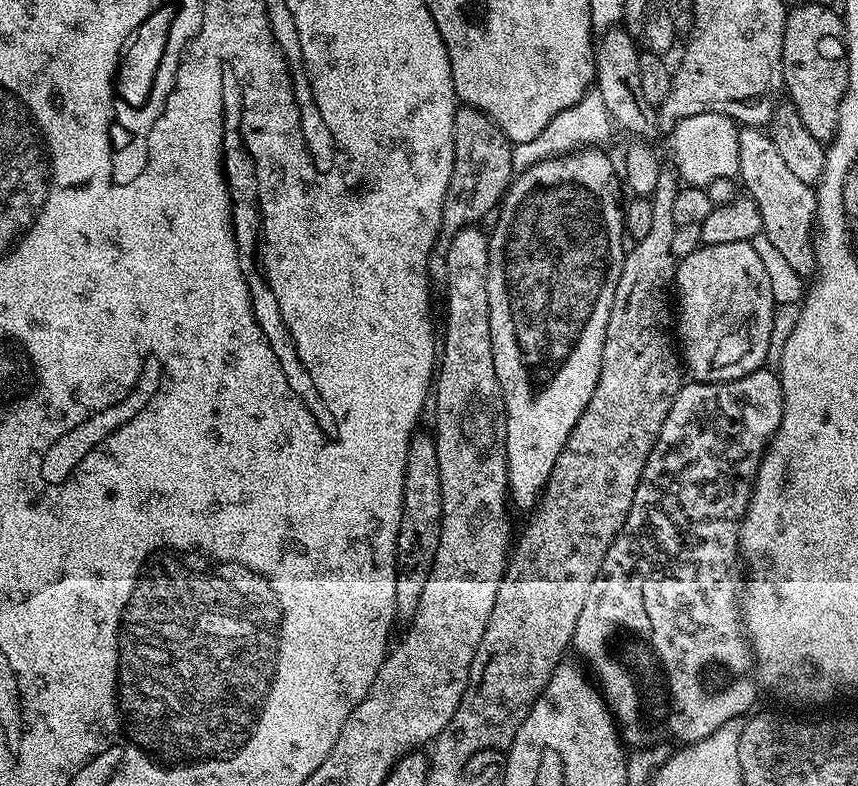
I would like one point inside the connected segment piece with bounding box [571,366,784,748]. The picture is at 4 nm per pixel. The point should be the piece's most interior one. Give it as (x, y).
(662, 629)

